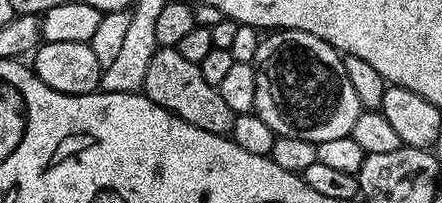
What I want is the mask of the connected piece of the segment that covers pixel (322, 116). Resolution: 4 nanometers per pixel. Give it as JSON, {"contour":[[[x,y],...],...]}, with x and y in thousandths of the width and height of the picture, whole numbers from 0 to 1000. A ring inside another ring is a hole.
{"contour":[[[631,143],[606,172],[613,172],[606,192],[604,177],[588,187],[581,281],[572,315],[577,335],[577,374],[581,379],[581,478],[577,483],[575,562],[586,567],[590,596],[600,596],[600,616],[609,616],[609,635],[622,645],[624,670],[643,665],[645,675],[681,675],[690,695],[699,695],[715,714],[726,695],[756,695],[762,675],[792,665],[817,532],[808,498],[808,458],[799,443],[794,404],[790,404],[790,379],[781,379],[776,271],[760,251],[758,236],[747,232],[735,202],[726,202],[726,182],[708,182],[708,163],[690,163],[688,153],[643,153]]]}

